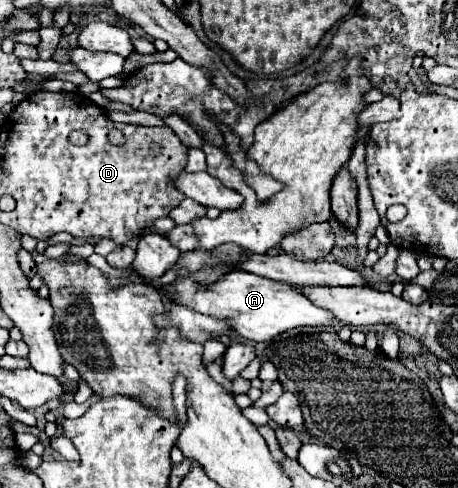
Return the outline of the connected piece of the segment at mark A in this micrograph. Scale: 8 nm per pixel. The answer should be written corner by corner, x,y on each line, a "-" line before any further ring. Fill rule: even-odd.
234,269
224,275
224,279
216,279
212,287
200,287
194,279
176,279
168,287
164,287
164,295
172,295
176,303
184,303
184,307
192,307
192,311
200,311
204,315
212,315
216,319
228,319
230,329
248,341
270,341
276,335
294,329
294,327
332,327
334,315
310,303
302,293
292,289
286,283
278,283
254,273
246,273

